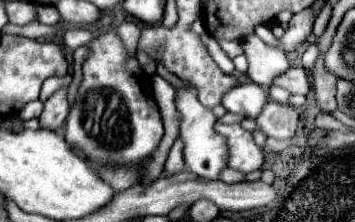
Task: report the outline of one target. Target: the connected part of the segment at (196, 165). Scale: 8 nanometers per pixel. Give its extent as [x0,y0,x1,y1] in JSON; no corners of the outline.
[177,86,227,180]

